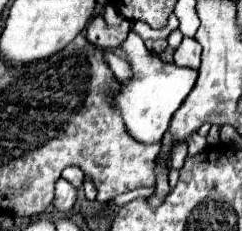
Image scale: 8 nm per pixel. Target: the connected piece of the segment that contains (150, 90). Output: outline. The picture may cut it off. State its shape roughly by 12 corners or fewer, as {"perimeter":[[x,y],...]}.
{"perimeter":[[129,32],[133,80],[117,96],[129,134],[165,136],[197,70],[147,54]]}

